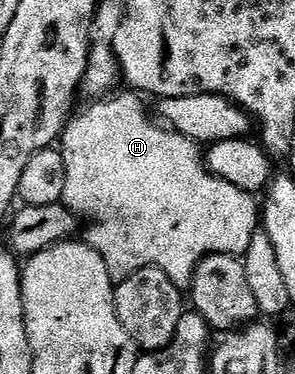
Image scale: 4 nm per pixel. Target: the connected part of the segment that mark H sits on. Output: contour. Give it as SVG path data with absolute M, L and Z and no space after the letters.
M117 94L90 102L90 107L78 110L65 124L59 140L67 165L67 185L61 202L84 227L86 223L84 242L103 257L114 284L144 267L157 267L180 289L192 288L197 266L206 255L244 256L251 237L259 230L258 200L256 203L252 194L211 174L202 148L193 140L164 126L156 127L141 104L140 94Z

